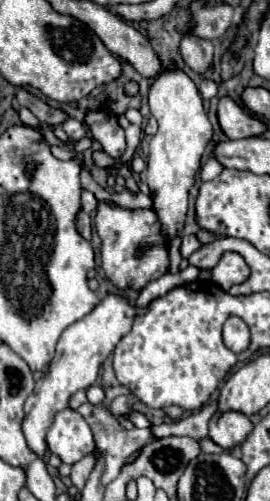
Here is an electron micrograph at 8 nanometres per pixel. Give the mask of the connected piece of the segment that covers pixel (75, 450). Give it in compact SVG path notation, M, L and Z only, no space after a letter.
M73 408L59 412L47 432L47 444L65 464L75 464L93 454L95 440L87 420Z

